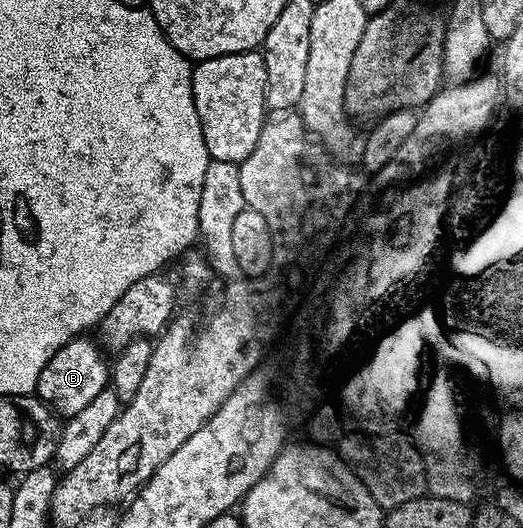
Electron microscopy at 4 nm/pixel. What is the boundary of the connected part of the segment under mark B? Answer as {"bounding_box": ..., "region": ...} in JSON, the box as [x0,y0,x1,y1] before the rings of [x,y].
{"bounding_box":[36,336,108,416],"region":[[[79,336],[70,339],[68,344],[64,344],[59,348],[56,356],[52,356],[52,360],[48,360],[48,364],[44,364],[44,372],[40,372],[36,396],[45,406],[50,407],[59,416],[69,416],[76,412],[81,412],[94,397],[100,396],[100,392],[107,389],[108,362],[107,359],[106,362],[102,359],[104,354],[100,349],[99,343],[93,337],[91,338],[90,336]]]}

